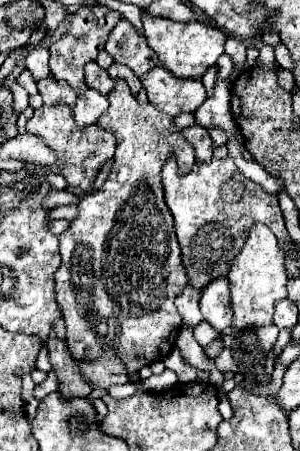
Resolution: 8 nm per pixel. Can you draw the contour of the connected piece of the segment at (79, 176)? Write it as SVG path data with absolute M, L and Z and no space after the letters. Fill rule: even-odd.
M60 102L56 106L44 104L28 120L26 130L30 134L40 136L52 150L56 150L58 158L64 162L60 166L60 172L68 180L68 190L76 192L76 194L84 194L92 186L92 180L98 174L98 170L102 168L102 164L114 156L114 132L106 132L106 130L98 128L98 124L94 124L90 128L78 128L74 124L72 116L74 116L72 106L68 106L64 102Z

